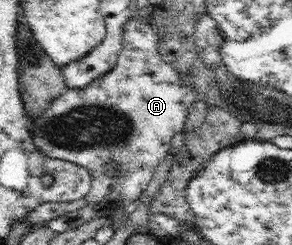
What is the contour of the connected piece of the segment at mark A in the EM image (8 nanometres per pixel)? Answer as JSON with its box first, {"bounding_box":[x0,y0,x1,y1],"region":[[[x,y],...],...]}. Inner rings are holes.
{"bounding_box":[27,18,196,227],"region":[[[131,18],[125,26],[123,26],[123,34],[121,34],[121,42],[123,48],[121,48],[121,53],[117,56],[117,64],[113,66],[111,70],[107,74],[103,74],[102,78],[99,78],[97,81],[94,81],[90,84],[89,87],[85,89],[71,89],[68,90],[59,96],[59,98],[55,98],[55,100],[49,102],[49,106],[47,106],[47,110],[43,112],[43,115],[39,117],[37,120],[32,122],[33,130],[31,130],[32,139],[34,141],[37,149],[45,156],[49,157],[51,160],[65,160],[71,162],[72,164],[85,167],[89,169],[92,178],[92,190],[87,193],[83,198],[79,200],[72,200],[67,204],[50,204],[49,202],[41,202],[37,208],[33,208],[32,212],[27,216],[27,221],[36,227],[37,224],[42,223],[46,224],[48,221],[53,220],[53,218],[58,218],[63,214],[68,214],[69,212],[74,212],[74,210],[83,208],[87,206],[87,204],[103,204],[103,205],[118,205],[120,202],[127,202],[126,204],[135,205],[138,202],[139,196],[143,193],[143,191],[149,186],[149,182],[153,180],[153,176],[155,176],[155,168],[159,166],[161,160],[163,160],[171,150],[171,138],[175,136],[177,133],[181,133],[184,130],[184,125],[186,124],[186,119],[188,116],[188,112],[190,107],[196,101],[196,92],[193,89],[189,89],[189,87],[185,87],[183,84],[183,80],[180,78],[179,73],[175,68],[173,68],[169,63],[165,63],[163,59],[161,59],[161,55],[159,55],[158,51],[158,34],[153,26],[149,26],[148,23],[141,22],[138,18]],[[108,162],[113,162],[118,164],[118,171],[120,171],[120,177],[109,177],[105,173],[103,166]]]}

